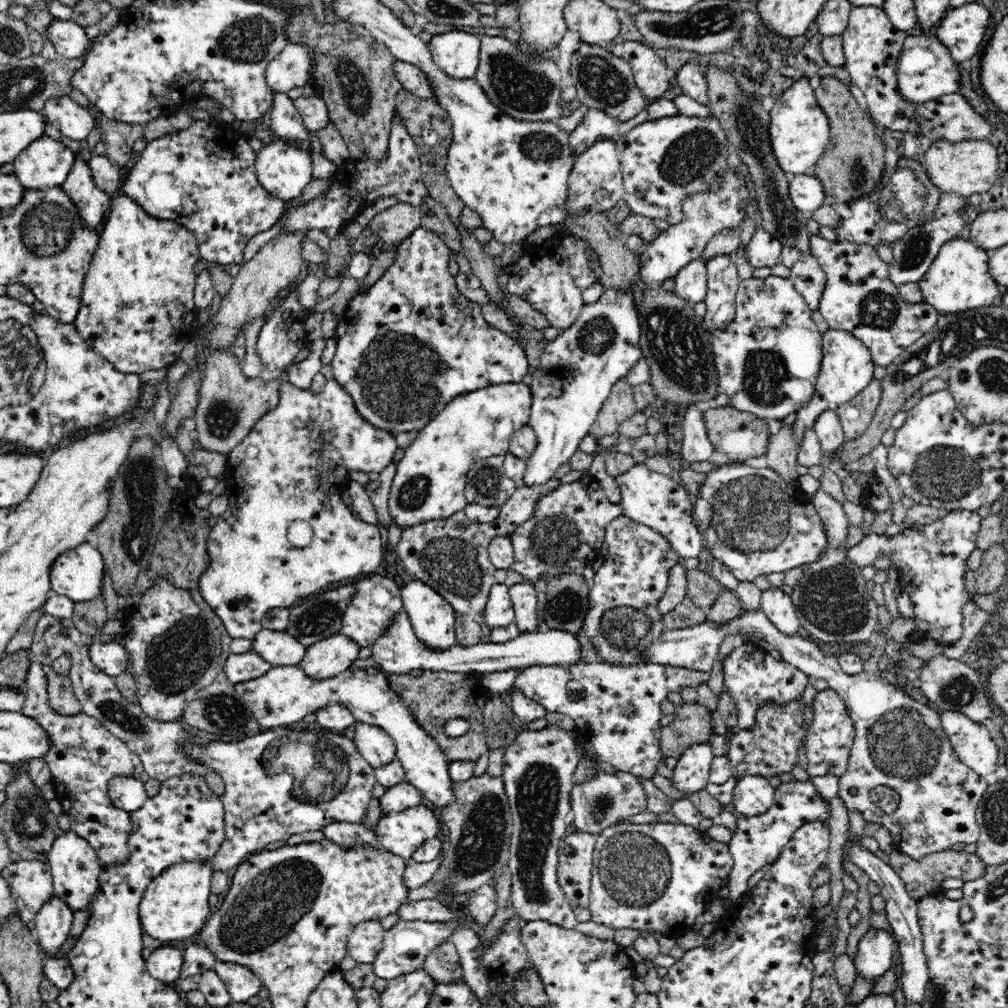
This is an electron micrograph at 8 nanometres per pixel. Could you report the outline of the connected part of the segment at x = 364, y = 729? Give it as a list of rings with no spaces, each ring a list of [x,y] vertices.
[[[357,721],[353,741],[372,768],[390,764],[397,758],[397,744],[382,728]]]

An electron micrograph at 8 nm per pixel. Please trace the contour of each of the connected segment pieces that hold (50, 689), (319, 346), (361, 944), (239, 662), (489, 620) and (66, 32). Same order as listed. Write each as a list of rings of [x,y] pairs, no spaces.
[[[50,665],[42,666],[42,670],[48,679],[47,695],[51,708],[66,718],[82,714],[82,705],[73,693],[69,675],[56,672]]]
[[[322,336],[314,339],[312,353],[306,360],[302,362],[290,362],[283,371],[286,372],[288,381],[302,389],[308,389],[313,382],[314,376],[317,372],[320,372],[322,363],[320,363],[320,356],[322,356],[322,350],[326,346],[327,338]]]
[[[379,920],[358,923],[347,936],[347,955],[357,963],[372,964],[382,948],[385,932]]]
[[[254,651],[245,654],[231,653],[223,663],[226,676],[235,685],[264,676],[273,667]]]
[[[494,584],[489,591],[489,599],[480,621],[486,624],[490,630],[506,628],[515,623],[512,599],[505,584]]]
[[[53,17],[50,26],[46,26],[44,31],[48,33],[48,39],[53,44],[58,56],[72,59],[78,58],[86,52],[89,38],[84,29],[72,20]]]

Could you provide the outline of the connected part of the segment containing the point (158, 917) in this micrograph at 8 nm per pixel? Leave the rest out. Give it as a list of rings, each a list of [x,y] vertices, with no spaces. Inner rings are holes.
[[[212,860],[186,862],[168,866],[155,876],[144,891],[139,904],[139,915],[143,932],[164,944],[196,936],[210,916],[210,878],[216,871]]]

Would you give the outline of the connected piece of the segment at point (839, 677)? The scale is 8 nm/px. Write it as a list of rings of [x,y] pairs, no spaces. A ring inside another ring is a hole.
[[[761,610],[745,611],[725,624],[706,620],[691,628],[666,630],[646,650],[642,661],[648,658],[656,664],[708,672],[722,642],[732,635],[758,637],[768,648],[779,651],[786,663],[809,677],[827,680],[844,701],[855,735],[847,771],[839,778],[837,796],[848,814],[858,811],[864,822],[886,828],[894,848],[916,861],[930,853],[950,849],[953,844],[977,842],[980,829],[975,814],[988,784],[959,759],[942,729],[941,711],[919,695],[909,695],[898,685],[888,683],[879,673],[863,670],[855,675],[846,674],[835,655],[823,656],[814,641],[804,640],[800,635],[782,634]],[[852,786],[858,789],[857,795],[850,795],[848,790]],[[876,786],[887,786],[899,794],[900,802],[894,813],[885,814],[872,803],[868,794]]]

